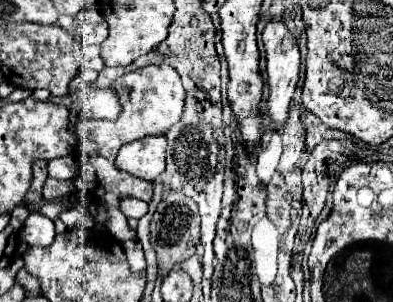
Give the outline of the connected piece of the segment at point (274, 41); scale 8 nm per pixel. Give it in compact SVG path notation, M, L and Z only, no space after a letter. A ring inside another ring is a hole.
M267 21L263 29L263 45L267 53L267 83L269 83L267 107L269 107L273 129L279 129L287 121L289 103L299 79L299 47L297 47L297 39L287 31L283 21Z

